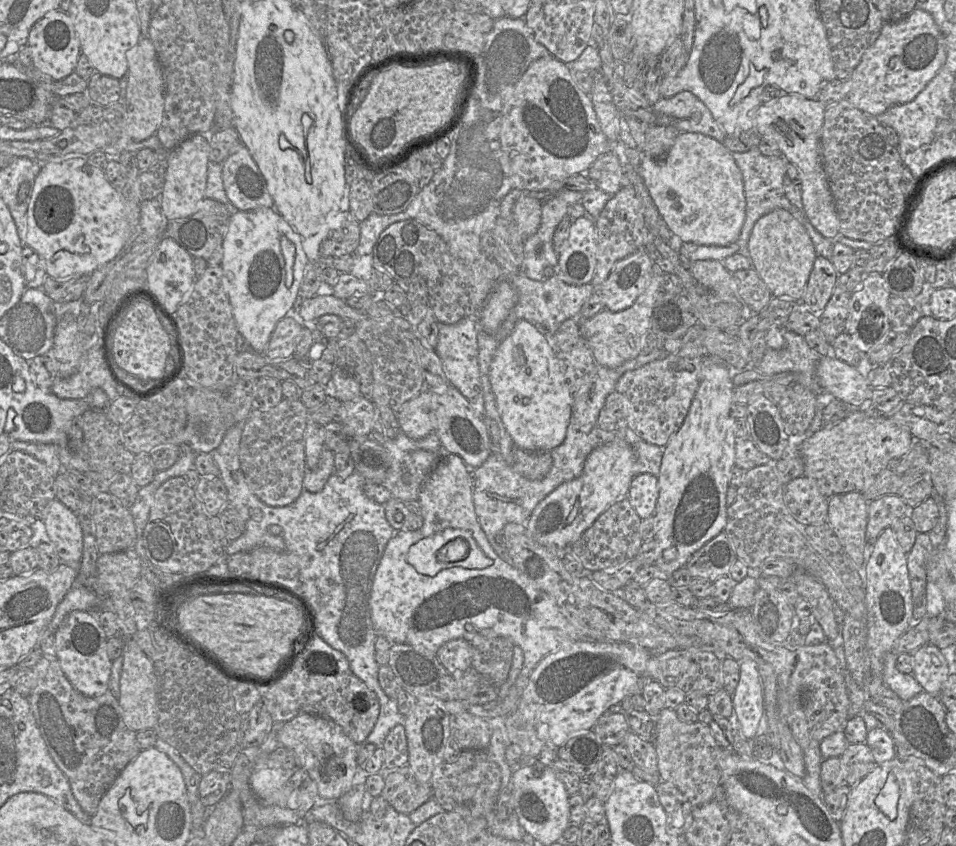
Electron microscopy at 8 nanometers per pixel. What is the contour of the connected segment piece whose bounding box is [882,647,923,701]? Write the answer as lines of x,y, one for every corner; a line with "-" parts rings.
893,647
883,661
883,681
900,699
907,701
923,692
923,688
912,674
905,674
897,669
897,658
898,654

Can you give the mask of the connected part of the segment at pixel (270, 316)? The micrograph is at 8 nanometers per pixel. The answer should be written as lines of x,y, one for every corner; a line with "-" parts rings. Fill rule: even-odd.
275,206
231,214
223,241
223,260
220,265
223,270
222,284
238,332
254,352
263,353
277,323
296,310
294,306
308,264
334,268
340,273
350,273
354,265
354,254
321,256
318,263
310,263
303,250
302,239

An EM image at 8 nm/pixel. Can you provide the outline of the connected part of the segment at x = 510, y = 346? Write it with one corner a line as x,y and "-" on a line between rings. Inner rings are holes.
518,321
513,331
499,343
489,379
501,421
517,447
527,452
548,452
563,443
572,414
572,399
554,346
532,323

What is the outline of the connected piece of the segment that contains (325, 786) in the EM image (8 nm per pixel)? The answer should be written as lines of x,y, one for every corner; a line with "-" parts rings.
300,714
280,724
277,741
293,752
296,767
303,768
315,782
319,801
335,801
353,786
356,772
357,744
332,720
314,715

